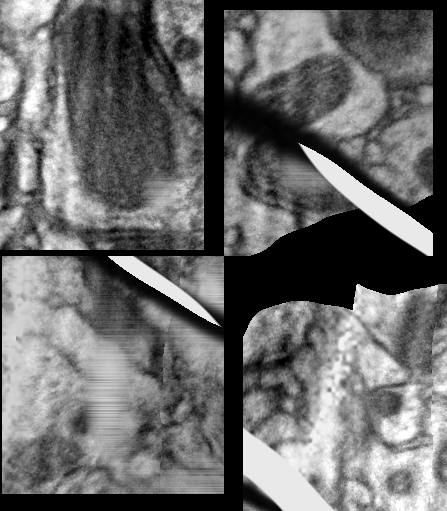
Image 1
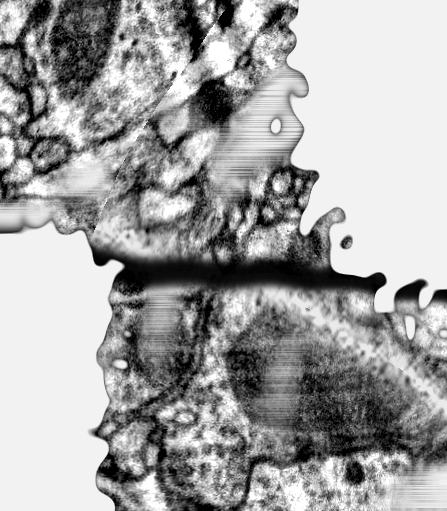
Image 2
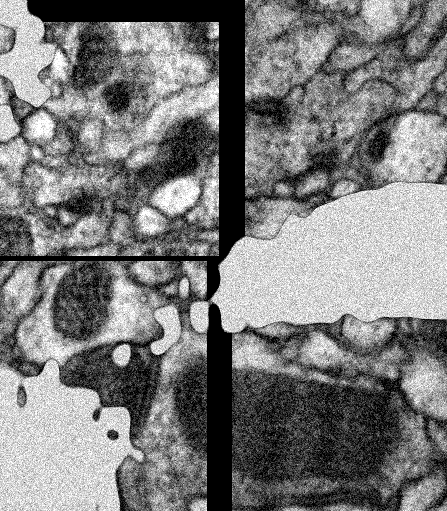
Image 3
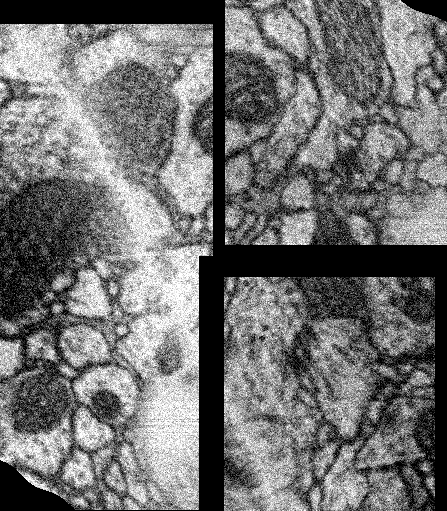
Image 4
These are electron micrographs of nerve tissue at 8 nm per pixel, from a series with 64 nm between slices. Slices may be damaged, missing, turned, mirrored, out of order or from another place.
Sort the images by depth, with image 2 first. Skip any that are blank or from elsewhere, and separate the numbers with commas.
2, 1, 3, 4

